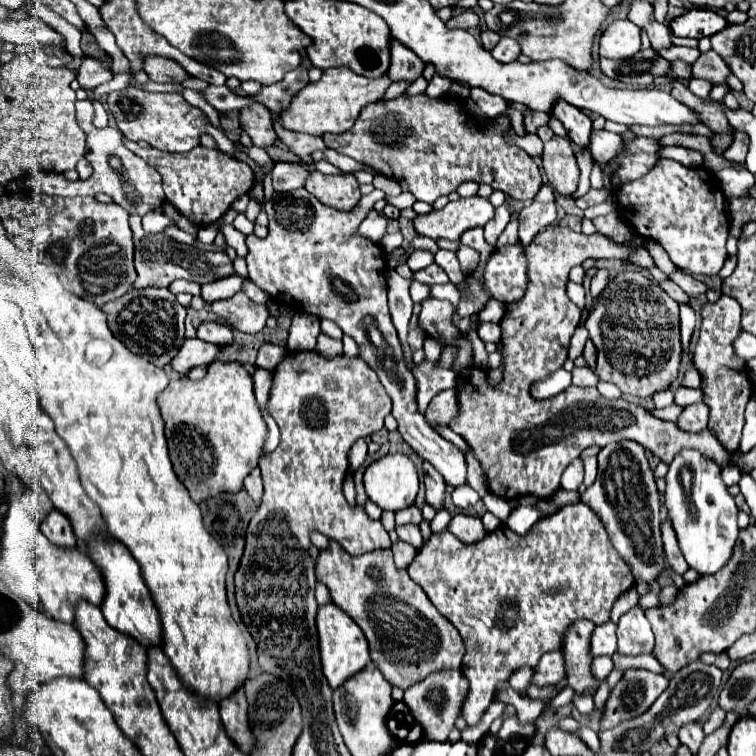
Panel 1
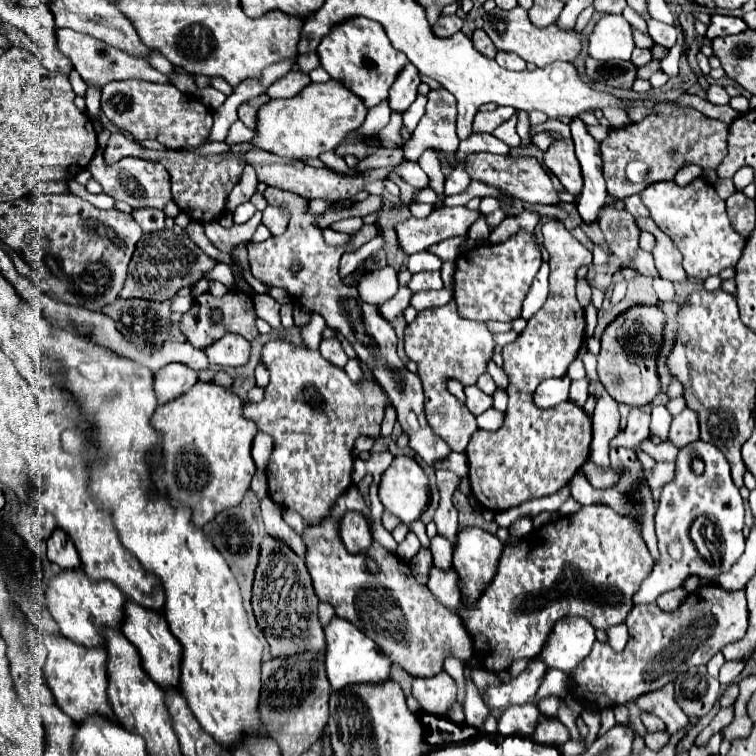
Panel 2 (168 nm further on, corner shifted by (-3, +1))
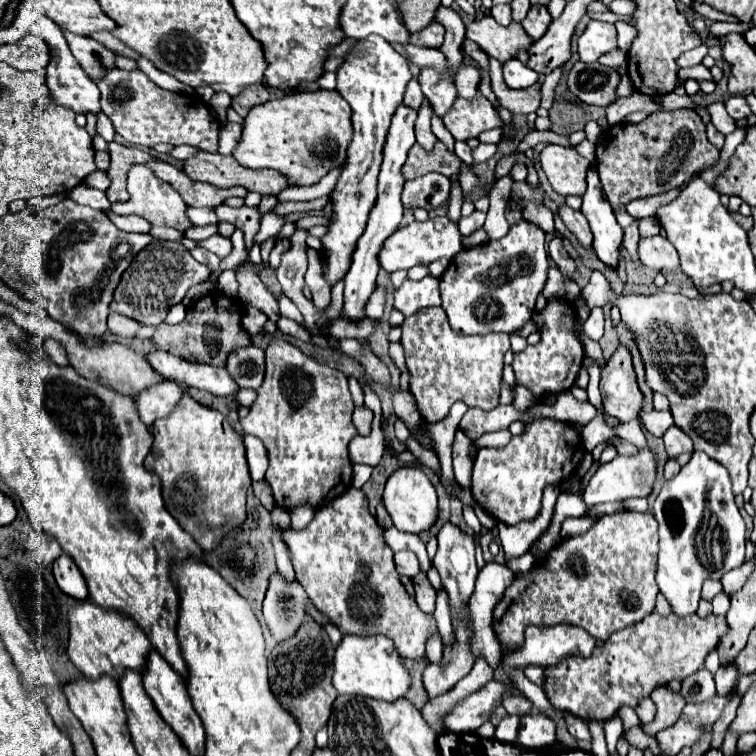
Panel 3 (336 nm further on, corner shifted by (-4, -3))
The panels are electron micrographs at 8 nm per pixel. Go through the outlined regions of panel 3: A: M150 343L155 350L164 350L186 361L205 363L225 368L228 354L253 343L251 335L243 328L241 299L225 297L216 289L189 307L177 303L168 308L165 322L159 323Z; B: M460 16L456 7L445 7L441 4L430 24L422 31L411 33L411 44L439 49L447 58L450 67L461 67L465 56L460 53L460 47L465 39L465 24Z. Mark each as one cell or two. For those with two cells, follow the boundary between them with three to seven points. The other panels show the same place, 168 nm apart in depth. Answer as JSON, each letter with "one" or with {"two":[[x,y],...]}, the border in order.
{"A":{"two":[[187,307],[184,317],[179,322],[174,324],[165,322]]},"B":{"two":[[434,20],[444,29],[443,40],[439,48]]}}

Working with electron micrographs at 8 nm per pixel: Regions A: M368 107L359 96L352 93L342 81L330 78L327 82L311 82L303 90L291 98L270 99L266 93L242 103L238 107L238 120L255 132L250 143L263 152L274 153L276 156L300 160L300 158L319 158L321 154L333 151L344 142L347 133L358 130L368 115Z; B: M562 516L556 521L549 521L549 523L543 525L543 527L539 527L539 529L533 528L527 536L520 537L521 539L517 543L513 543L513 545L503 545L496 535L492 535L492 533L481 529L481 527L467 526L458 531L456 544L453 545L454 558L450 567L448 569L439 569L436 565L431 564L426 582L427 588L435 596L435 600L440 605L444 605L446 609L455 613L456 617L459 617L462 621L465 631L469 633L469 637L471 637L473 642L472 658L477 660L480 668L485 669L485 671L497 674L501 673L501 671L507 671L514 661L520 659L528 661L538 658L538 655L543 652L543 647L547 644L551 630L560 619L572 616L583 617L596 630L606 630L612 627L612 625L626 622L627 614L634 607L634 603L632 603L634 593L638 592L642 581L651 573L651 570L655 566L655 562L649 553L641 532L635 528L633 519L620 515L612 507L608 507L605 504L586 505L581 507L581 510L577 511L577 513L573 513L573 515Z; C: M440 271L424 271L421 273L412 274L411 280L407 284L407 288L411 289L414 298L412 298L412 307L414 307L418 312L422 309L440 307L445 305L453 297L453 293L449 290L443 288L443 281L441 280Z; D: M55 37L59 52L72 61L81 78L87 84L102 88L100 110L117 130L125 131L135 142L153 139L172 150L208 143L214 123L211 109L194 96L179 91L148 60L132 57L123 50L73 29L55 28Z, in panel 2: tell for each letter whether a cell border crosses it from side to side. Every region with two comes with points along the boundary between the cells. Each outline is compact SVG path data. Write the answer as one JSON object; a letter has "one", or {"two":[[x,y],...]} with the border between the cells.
{"A":{"two":[[270,99],[258,110],[255,131]]},"B":{"two":[[504,545],[491,580],[472,601],[468,601],[462,596],[460,579],[452,563]]},"C":{"two":[[442,288],[419,290],[413,293]]},"D":{"two":[[170,84],[150,82],[141,78],[127,78],[111,80],[102,88]]}}

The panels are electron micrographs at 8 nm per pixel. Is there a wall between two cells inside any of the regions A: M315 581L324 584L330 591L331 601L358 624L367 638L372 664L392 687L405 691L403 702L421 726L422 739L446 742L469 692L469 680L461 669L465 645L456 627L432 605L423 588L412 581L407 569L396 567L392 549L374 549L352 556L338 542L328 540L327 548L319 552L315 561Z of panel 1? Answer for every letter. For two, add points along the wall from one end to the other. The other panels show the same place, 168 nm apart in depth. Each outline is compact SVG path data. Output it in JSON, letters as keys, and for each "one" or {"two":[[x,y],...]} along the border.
{"A":{"two":[[460,669],[445,668],[433,671],[404,690]]}}

